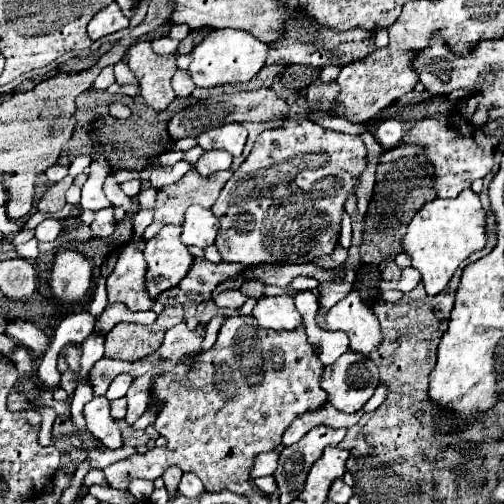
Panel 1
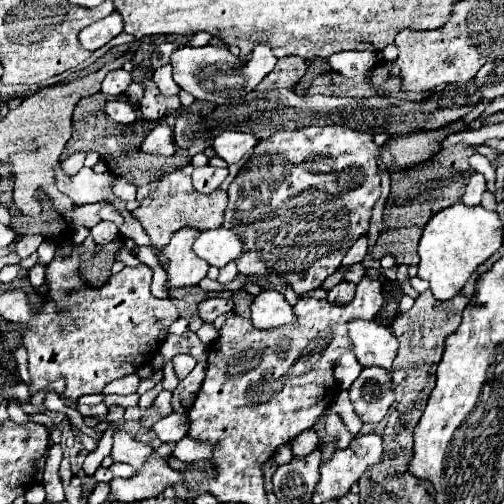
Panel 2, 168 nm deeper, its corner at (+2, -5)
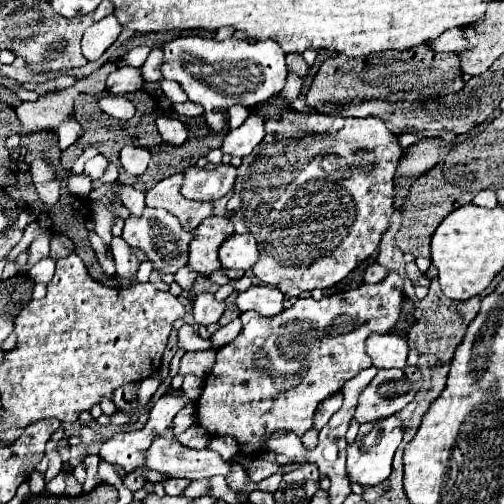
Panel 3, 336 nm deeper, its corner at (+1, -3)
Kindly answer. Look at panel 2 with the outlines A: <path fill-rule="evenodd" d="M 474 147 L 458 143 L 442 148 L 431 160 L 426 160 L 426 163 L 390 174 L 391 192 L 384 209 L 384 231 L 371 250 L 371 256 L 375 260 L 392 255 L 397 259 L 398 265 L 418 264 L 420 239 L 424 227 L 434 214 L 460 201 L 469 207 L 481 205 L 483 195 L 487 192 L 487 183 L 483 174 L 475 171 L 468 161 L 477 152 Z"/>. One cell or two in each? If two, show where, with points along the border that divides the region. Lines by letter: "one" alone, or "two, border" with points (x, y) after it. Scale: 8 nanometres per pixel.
A: two, border (474, 170), (467, 179), (461, 197), (462, 200)

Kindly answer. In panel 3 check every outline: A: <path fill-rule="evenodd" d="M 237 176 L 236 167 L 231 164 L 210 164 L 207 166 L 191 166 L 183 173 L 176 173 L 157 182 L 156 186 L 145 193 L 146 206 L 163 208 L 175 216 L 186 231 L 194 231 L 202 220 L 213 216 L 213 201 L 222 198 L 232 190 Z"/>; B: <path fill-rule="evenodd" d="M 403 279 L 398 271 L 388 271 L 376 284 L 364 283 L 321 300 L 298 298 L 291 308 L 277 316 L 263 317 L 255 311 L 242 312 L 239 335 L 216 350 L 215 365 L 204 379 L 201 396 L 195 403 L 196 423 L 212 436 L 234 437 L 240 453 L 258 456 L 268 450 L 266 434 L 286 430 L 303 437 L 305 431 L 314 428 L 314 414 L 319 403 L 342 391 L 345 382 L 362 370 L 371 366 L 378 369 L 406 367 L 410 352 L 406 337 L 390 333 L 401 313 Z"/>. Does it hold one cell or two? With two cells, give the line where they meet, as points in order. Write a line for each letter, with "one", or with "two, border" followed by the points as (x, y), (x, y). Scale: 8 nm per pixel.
A: two, border (183, 173), (180, 192), (185, 197), (199, 201), (212, 201)
B: two, border (389, 333), (373, 332), (365, 339), (365, 353), (371, 360), (372, 365)

